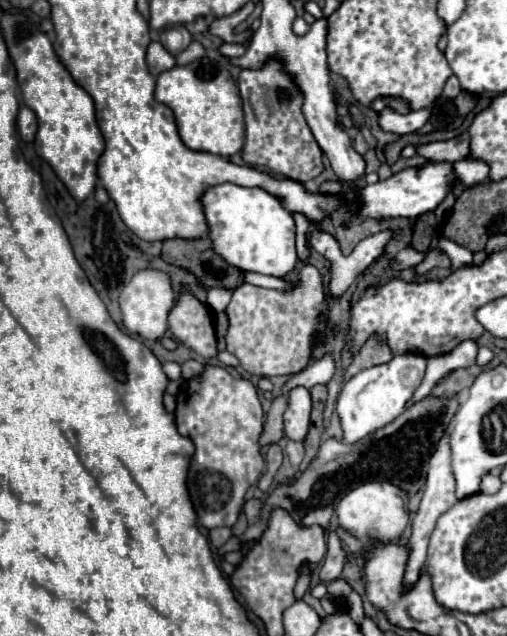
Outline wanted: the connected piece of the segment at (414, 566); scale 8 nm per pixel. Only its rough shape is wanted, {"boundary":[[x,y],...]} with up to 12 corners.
{"boundary":[[450,431],[428,463],[426,491],[412,523],[404,581],[424,567],[440,513],[456,501]]}

